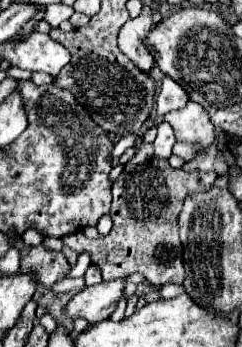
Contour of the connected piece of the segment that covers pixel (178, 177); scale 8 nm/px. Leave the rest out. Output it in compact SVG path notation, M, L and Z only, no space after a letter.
M142 137L134 143L136 153L124 165L124 173L112 185L112 231L108 235L98 235L98 239L80 237L80 233L72 233L64 237L62 243L74 251L88 251L92 263L100 267L102 279L122 279L130 273L142 273L150 283L182 283L182 245L178 239L178 213L182 211L182 203L190 193L210 189L216 179L216 173L190 175L182 169L172 169L166 161L154 157L154 149L150 143L144 143Z

